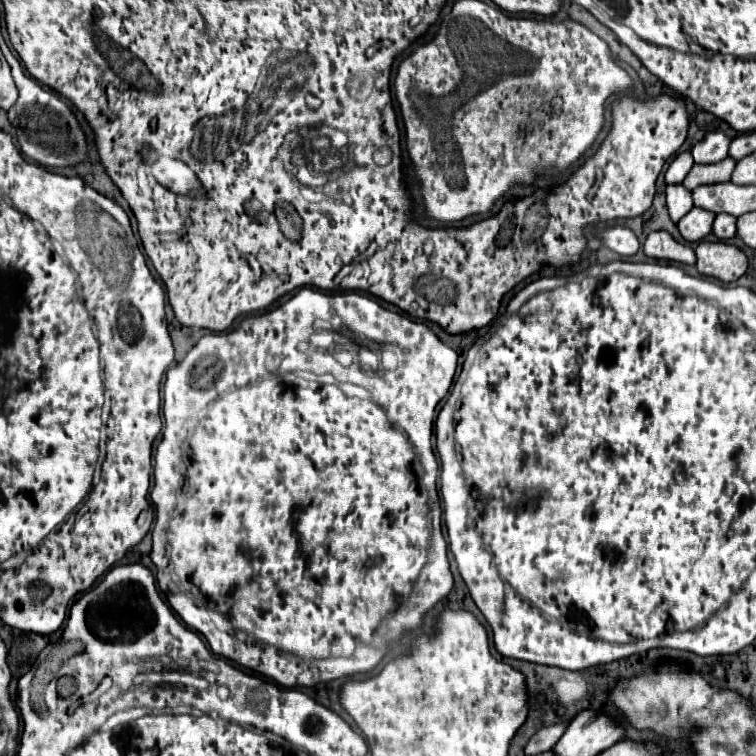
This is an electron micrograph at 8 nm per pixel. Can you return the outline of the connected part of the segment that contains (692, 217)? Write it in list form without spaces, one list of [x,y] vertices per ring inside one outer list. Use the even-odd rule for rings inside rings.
[[[691,208],[679,222],[679,232],[681,236],[687,240],[687,242],[699,242],[703,240],[709,232],[711,232],[711,226],[713,226],[713,220],[715,220],[715,214],[709,212],[709,210],[701,210],[701,208]]]

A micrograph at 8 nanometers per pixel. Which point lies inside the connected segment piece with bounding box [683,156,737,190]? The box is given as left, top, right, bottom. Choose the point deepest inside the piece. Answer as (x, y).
(700, 174)

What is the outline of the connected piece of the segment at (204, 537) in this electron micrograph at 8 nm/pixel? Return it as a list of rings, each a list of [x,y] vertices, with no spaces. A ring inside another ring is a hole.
[[[304,286],[304,287],[302,287],[302,288],[301,288],[301,290],[299,290],[299,292],[297,292],[297,294],[295,294],[295,296],[293,296],[293,298],[289,298],[289,300],[287,300],[287,302],[283,302],[283,304],[281,304],[281,306],[277,306],[277,308],[273,308],[273,310],[269,310],[269,312],[265,312],[265,314],[261,314],[261,316],[259,316],[259,314],[257,314],[257,316],[249,316],[249,318],[245,318],[245,320],[243,320],[243,322],[241,322],[241,324],[239,324],[239,326],[235,326],[235,328],[231,328],[231,330],[227,330],[227,332],[213,332],[213,334],[207,334],[207,336],[203,336],[203,338],[201,338],[201,340],[199,340],[199,342],[197,342],[197,346],[193,346],[193,350],[191,350],[191,352],[189,352],[189,354],[187,354],[187,356],[185,356],[185,360],[183,360],[183,362],[181,362],[181,364],[177,364],[177,366],[173,366],[173,368],[169,368],[169,372],[167,372],[167,380],[165,380],[165,390],[163,390],[163,392],[165,392],[165,394],[163,394],[163,416],[165,416],[165,430],[163,430],[163,440],[161,440],[161,442],[159,442],[159,446],[157,446],[157,452],[155,452],[155,468],[153,468],[153,470],[155,470],[155,472],[153,472],[153,474],[155,474],[155,488],[153,488],[153,492],[151,492],[151,502],[153,502],[153,506],[155,506],[155,510],[157,510],[157,516],[155,516],[155,526],[153,526],[153,552],[151,552],[151,560],[153,560],[153,564],[155,564],[155,566],[156,566],[156,569],[157,569],[157,574],[156,574],[156,579],[157,579],[157,583],[159,583],[159,588],[161,588],[161,591],[162,591],[162,593],[163,593],[163,594],[164,594],[164,595],[165,595],[165,600],[166,600],[166,602],[167,602],[167,604],[168,604],[168,602],[169,602],[169,604],[171,604],[171,608],[173,608],[173,610],[175,610],[175,612],[177,612],[177,614],[179,614],[179,616],[181,616],[181,618],[183,618],[183,622],[185,622],[185,624],[187,624],[187,626],[191,626],[191,628],[195,628],[195,630],[197,630],[197,632],[201,632],[201,634],[203,634],[203,636],[205,636],[205,638],[207,638],[207,642],[209,642],[209,646],[211,646],[211,650],[213,650],[213,652],[215,652],[215,654],[219,654],[219,656],[223,656],[223,658],[229,658],[229,660],[233,660],[233,662],[237,662],[237,664],[239,664],[239,666],[245,666],[245,668],[251,668],[251,670],[255,670],[255,672],[259,672],[259,674],[261,674],[261,676],[265,676],[265,678],[269,678],[269,680],[275,680],[275,682],[277,682],[277,684],[281,684],[281,686],[285,686],[285,688],[293,688],[293,686],[315,686],[315,684],[319,684],[319,682],[329,682],[329,680],[333,680],[333,678],[341,678],[341,677],[347,677],[347,676],[348,676],[348,677],[350,677],[350,676],[353,676],[353,675],[356,675],[356,674],[359,674],[359,673],[368,673],[368,672],[370,672],[370,671],[371,671],[371,670],[372,670],[372,669],[373,669],[373,668],[374,668],[374,667],[375,667],[375,666],[376,666],[376,665],[377,665],[377,664],[378,664],[378,659],[380,659],[380,661],[381,661],[381,658],[383,658],[383,654],[385,654],[385,650],[387,650],[387,646],[389,646],[389,642],[391,642],[391,640],[395,640],[395,638],[397,638],[397,636],[399,636],[399,634],[401,634],[401,630],[405,630],[405,628],[415,628],[415,626],[419,626],[419,622],[421,622],[421,618],[423,618],[423,614],[425,614],[425,612],[427,612],[427,610],[429,610],[429,608],[433,608],[433,604],[435,604],[435,602],[439,602],[439,600],[443,600],[443,598],[445,598],[445,596],[447,596],[447,594],[449,594],[449,592],[451,592],[451,588],[453,588],[453,585],[454,585],[454,579],[453,579],[453,576],[451,576],[451,570],[449,570],[449,560],[448,560],[448,557],[447,557],[447,542],[446,542],[446,540],[445,540],[445,538],[444,538],[444,536],[443,536],[443,534],[442,534],[442,530],[441,530],[441,525],[442,525],[442,515],[443,515],[443,511],[442,511],[442,508],[441,508],[441,504],[440,504],[440,501],[439,501],[439,495],[438,495],[438,490],[437,490],[437,482],[436,482],[436,481],[437,481],[437,479],[438,479],[438,477],[439,477],[439,465],[438,465],[438,463],[437,463],[437,460],[435,460],[435,456],[433,456],[433,450],[431,450],[431,430],[433,430],[433,418],[435,418],[435,408],[437,408],[437,404],[439,404],[439,400],[441,400],[441,398],[445,398],[445,396],[447,396],[447,392],[449,392],[449,388],[451,388],[451,384],[453,384],[453,376],[455,376],[455,368],[457,368],[457,354],[455,354],[455,352],[453,352],[453,350],[451,350],[451,348],[449,348],[449,346],[447,346],[447,344],[443,344],[443,342],[441,342],[441,340],[439,340],[439,338],[437,338],[437,336],[435,336],[435,332],[433,332],[433,330],[431,330],[431,328],[429,328],[429,326],[427,326],[427,324],[423,324],[423,322],[413,322],[413,320],[409,320],[409,318],[407,318],[407,316],[403,316],[403,314],[399,314],[399,312],[391,312],[391,310],[387,310],[387,308],[383,308],[383,306],[381,306],[381,304],[379,304],[379,302],[377,302],[377,300],[373,300],[373,298],[367,298],[367,296],[363,296],[363,294],[357,294],[357,292],[345,292],[345,294],[327,294],[327,292],[324,292],[324,291],[322,291],[322,290],[319,290],[319,289],[316,289],[316,288],[313,288],[313,287],[310,287],[310,286]],[[317,319],[321,319],[321,320],[326,320],[326,321],[327,321],[327,322],[330,322],[330,323],[331,323],[331,324],[332,324],[332,330],[329,330],[329,331],[326,331],[326,330],[323,330],[323,331],[320,331],[320,330],[316,330],[316,329],[314,329],[314,327],[313,327],[313,324],[314,324],[314,322],[315,322],[315,320],[317,320]],[[340,326],[344,326],[344,327],[345,327],[345,328],[347,328],[347,329],[348,329],[348,330],[351,330],[351,332],[353,332],[353,334],[357,334],[357,336],[367,336],[367,338],[369,338],[369,340],[373,340],[373,342],[377,342],[377,343],[379,343],[379,344],[383,344],[383,346],[382,346],[382,347],[381,347],[381,348],[380,348],[380,349],[379,349],[379,350],[370,350],[370,349],[368,349],[368,348],[366,348],[366,347],[363,347],[363,346],[360,346],[360,345],[357,345],[357,347],[356,347],[356,343],[355,343],[355,342],[353,342],[353,341],[352,341],[352,340],[351,340],[351,339],[349,339],[349,338],[347,338],[347,337],[346,337],[346,336],[344,336],[344,335],[343,335],[343,334],[341,334],[341,336],[340,336],[340,334],[338,334],[338,332],[340,332]],[[361,370],[363,370],[363,372],[365,372],[365,374],[367,374],[367,372],[377,372],[377,370],[385,370],[385,372],[381,372],[381,376],[379,376],[379,372],[377,372],[377,374],[375,374],[375,378],[373,378],[373,384],[365,384],[365,388],[363,388],[363,387],[361,387],[361,382],[363,382],[363,372],[361,372]],[[205,606],[206,606],[206,607],[207,607],[207,610],[209,610],[209,613],[210,613],[210,618],[211,618],[211,620],[212,620],[212,621],[213,621],[213,622],[211,622],[211,620],[205,620],[205,618],[207,618],[207,616],[205,616],[205,612],[203,612],[203,608],[205,608]],[[383,620],[385,620],[385,628],[383,628],[383,632],[379,632],[379,626],[381,626],[381,624],[383,624]],[[231,622],[233,622],[233,626],[235,626],[235,628],[239,628],[239,630],[243,630],[243,632],[247,632],[247,634],[251,634],[251,636],[249,636],[249,635],[247,635],[247,634],[246,634],[246,633],[243,633],[243,634],[239,634],[239,633],[237,633],[237,636],[236,636],[236,633],[233,633],[233,632],[234,632],[234,631],[233,631],[233,626],[232,626],[232,623],[231,623]],[[275,652],[289,652],[289,654],[293,654],[293,656],[295,656],[295,658],[279,658],[279,654],[275,654]]]

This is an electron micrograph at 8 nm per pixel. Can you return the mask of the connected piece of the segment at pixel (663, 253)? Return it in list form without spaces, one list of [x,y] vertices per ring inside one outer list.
[[[657,230],[651,232],[645,240],[643,246],[645,254],[649,258],[657,258],[657,260],[673,260],[673,262],[681,262],[681,264],[695,264],[695,252],[689,244],[681,244],[677,242],[669,232],[665,230]]]

